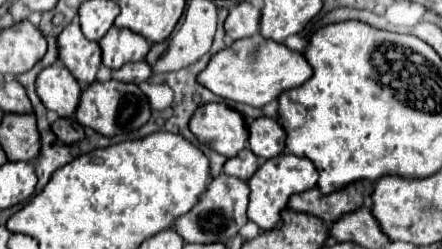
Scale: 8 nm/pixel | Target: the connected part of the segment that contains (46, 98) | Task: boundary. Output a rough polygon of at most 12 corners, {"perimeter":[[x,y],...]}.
{"perimeter":[[62,64],[40,72],[36,92],[60,118],[72,118],[80,84]]}

